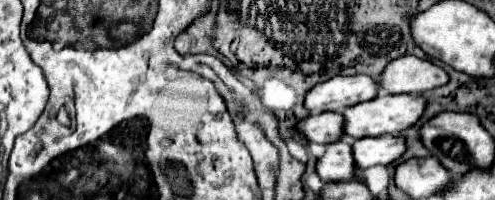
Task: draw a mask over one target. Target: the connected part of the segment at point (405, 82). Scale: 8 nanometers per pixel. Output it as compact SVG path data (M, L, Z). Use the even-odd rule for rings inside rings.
M401 56L381 74L379 86L391 94L421 94L449 82L449 74L429 60Z

